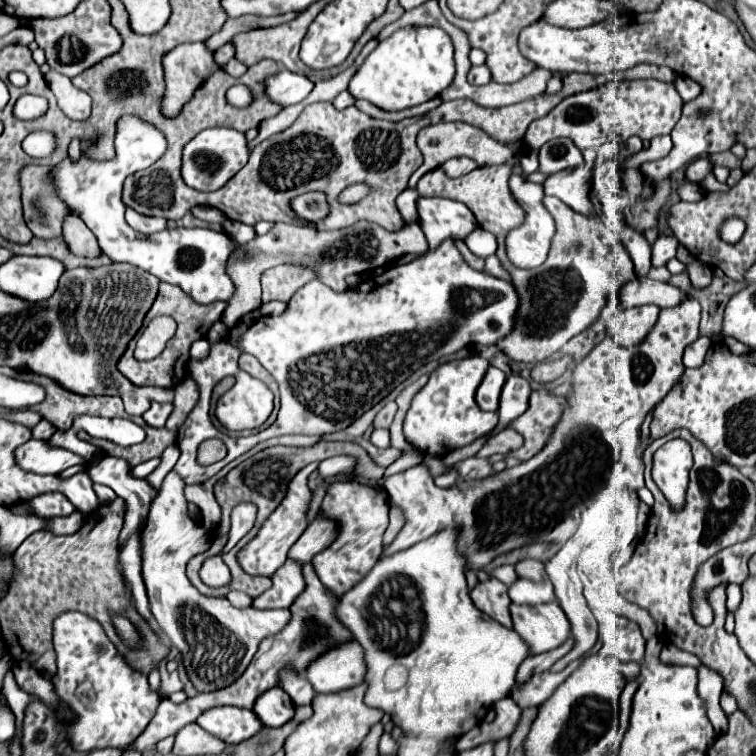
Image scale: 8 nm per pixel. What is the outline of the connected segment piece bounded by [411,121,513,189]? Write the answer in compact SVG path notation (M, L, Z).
M438 123L423 128L417 135L417 147L423 153L423 165L411 175L411 189L417 187L417 181L429 173L441 167L445 161L454 157L471 157L478 167L504 164L513 155L509 147L499 143L497 139L489 137L483 129L471 125L471 123Z

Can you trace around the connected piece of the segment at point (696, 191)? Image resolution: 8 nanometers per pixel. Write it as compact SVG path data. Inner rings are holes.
M685 183L685 185L679 187L679 195L681 195L683 201L695 203L695 201L701 201L705 197L705 189L697 183Z

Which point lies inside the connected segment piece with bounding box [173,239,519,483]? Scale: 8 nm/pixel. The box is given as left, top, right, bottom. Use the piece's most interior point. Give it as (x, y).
(414, 313)

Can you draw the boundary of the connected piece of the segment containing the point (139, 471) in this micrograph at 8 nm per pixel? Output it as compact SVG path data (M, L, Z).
M157 457L157 459L151 459L151 461L145 461L145 463L139 463L139 465L135 465L135 467L133 467L133 471L131 471L131 473L133 473L135 477L141 477L141 479L143 479L143 477L151 475L151 473L157 469L157 465L159 465L159 463L161 463L161 459L159 459L159 457Z

